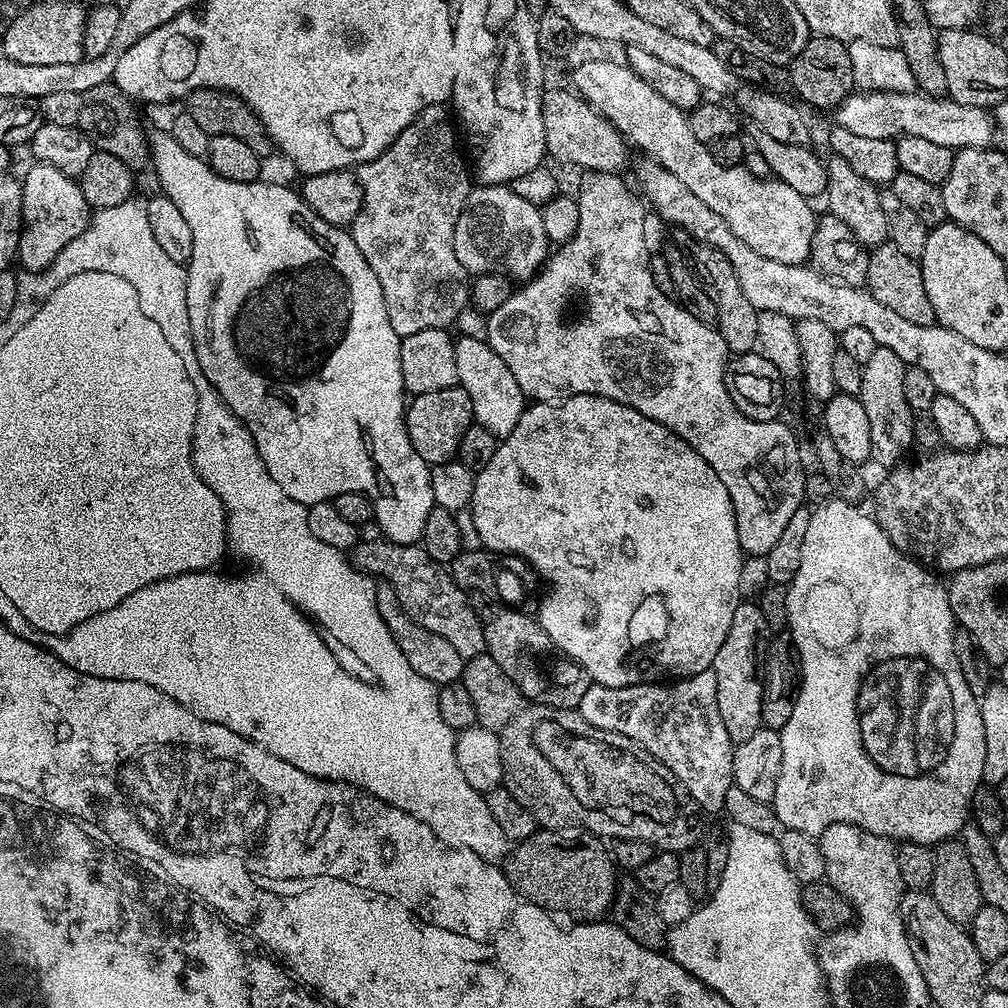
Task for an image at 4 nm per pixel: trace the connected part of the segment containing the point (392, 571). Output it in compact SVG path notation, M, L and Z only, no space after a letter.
M387 538L374 542L360 540L351 549L350 559L360 572L394 586L394 594L398 594L398 602L402 602L406 614L410 614L418 626L426 626L426 630L446 638L463 660L485 655L484 627L474 604L472 608L468 601L471 600L469 593L462 591L452 580L451 571L445 565L434 562L434 558L430 558L419 543L395 544Z

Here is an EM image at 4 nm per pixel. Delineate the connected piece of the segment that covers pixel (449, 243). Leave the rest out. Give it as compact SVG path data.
M435 104L418 113L414 122L410 122L410 126L406 126L406 130L402 130L402 134L398 134L396 141L385 152L378 154L378 158L359 165L355 169L356 180L364 191L364 201L360 207L360 213L350 225L352 241L358 246L358 250L362 250L366 262L370 262L370 270L374 270L378 282L382 282L382 298L386 298L386 318L390 318L390 326L394 326L394 334L402 338L410 334L419 334L421 330L451 329L460 316L460 311L469 307L470 304L470 273L464 269L462 262L458 262L458 254L454 254L454 226L458 222L458 214L462 214L464 204L468 201L468 195L471 194L474 184L470 179L469 169L468 172L464 169L464 160L460 157L456 136L458 140L458 132L454 127L454 120L449 109L444 104Z

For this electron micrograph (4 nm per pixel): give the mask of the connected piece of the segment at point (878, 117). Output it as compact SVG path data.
M867 90L853 91L835 105L835 123L841 128L850 130L850 134L859 134L861 138L882 138L893 142L902 136L910 138L927 138L937 146L946 146L953 150L961 148L987 148L994 140L994 116L989 109L975 108L974 106L962 106L962 102L949 100L947 96L925 96L923 92L907 92L906 94L894 94L893 92L869 92Z

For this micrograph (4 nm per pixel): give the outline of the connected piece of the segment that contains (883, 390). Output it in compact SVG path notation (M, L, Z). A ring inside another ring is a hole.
M877 347L870 362L863 364L862 390L860 401L866 414L870 417L870 446L872 460L875 463L895 466L909 455L908 447L913 447L912 421L914 414L910 406L906 406L906 398L902 391L902 374L906 367L904 360L894 354L894 350Z

